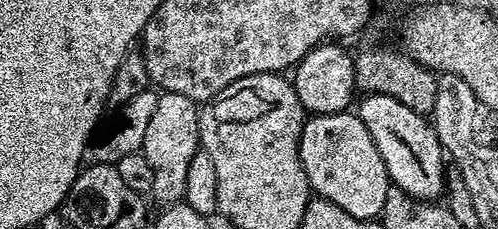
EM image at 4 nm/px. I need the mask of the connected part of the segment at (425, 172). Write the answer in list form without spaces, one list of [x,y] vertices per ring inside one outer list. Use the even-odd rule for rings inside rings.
[[[363,94],[361,99],[356,107],[357,117],[364,121],[368,133],[372,133],[372,141],[376,141],[380,157],[384,157],[391,184],[417,199],[437,200],[446,189],[448,159],[431,120],[408,109],[408,105],[400,105],[396,97]]]

